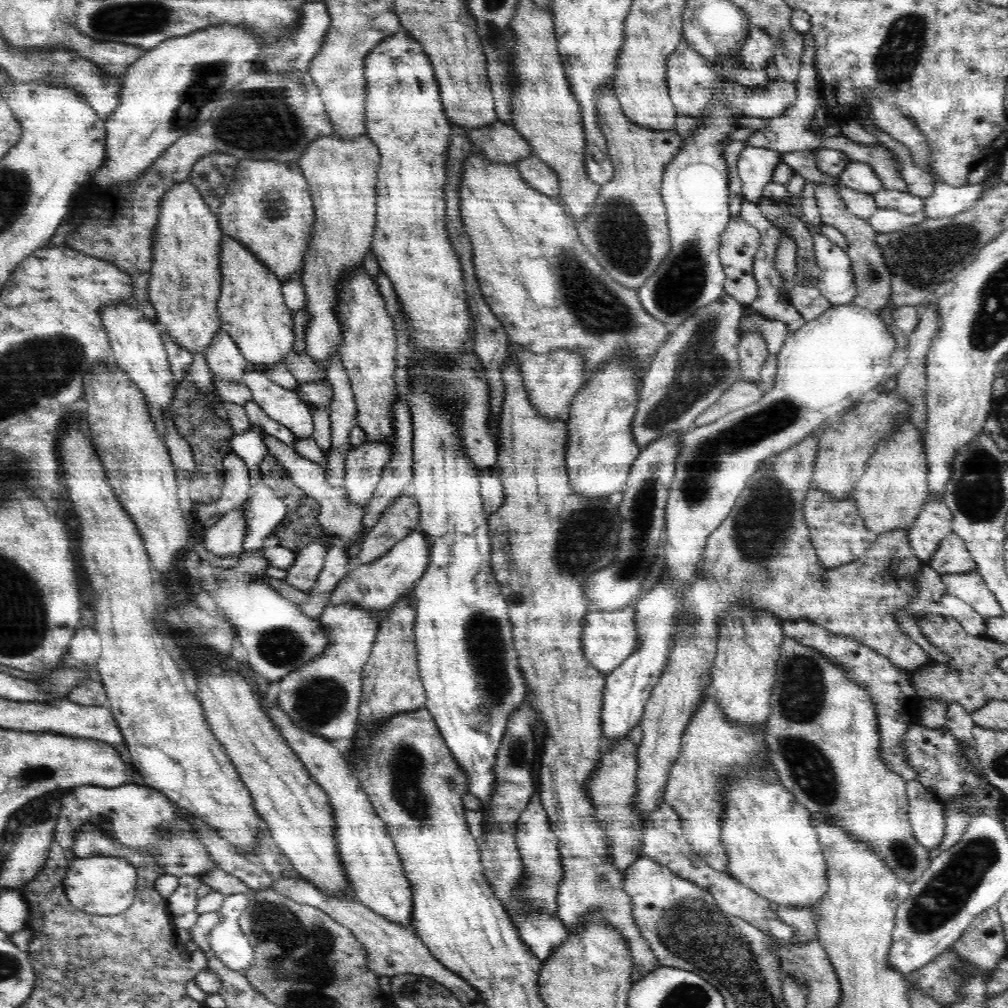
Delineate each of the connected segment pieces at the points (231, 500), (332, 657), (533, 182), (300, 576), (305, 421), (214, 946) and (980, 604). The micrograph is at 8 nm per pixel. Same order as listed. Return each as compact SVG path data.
M234 452L226 454L222 465L226 472L224 486L215 501L209 501L205 513L226 514L246 502L250 490L249 469L246 463Z
M354 604L327 605L318 617L330 637L326 652L279 681L278 705L292 719L292 723L328 741L354 740L362 700L363 668L374 647L378 622L390 612L390 607L378 611L379 615L376 615L376 611L358 608Z
M530 155L514 162L518 167L520 176L528 181L530 187L548 196L558 196L560 193L558 173L540 160L538 155Z
M312 542L306 548L302 548L296 553L294 564L287 568L285 581L298 590L309 592L324 566L329 548L330 544L323 542Z
M252 368L244 371L242 380L250 387L254 401L272 420L288 427L299 438L311 438L312 413L294 391L278 386L263 372Z
M249 894L225 895L221 907L217 910L221 919L208 932L208 943L215 956L226 967L243 972L251 967L254 950L239 927L239 918L248 906Z
M978 570L960 575L942 574L940 577L950 594L967 602L985 618L1006 615Z

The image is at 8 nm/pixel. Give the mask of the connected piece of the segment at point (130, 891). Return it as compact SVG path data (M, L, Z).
M103 854L87 858L71 856L62 884L70 903L81 911L100 916L117 915L128 910L135 899L137 872L123 858Z

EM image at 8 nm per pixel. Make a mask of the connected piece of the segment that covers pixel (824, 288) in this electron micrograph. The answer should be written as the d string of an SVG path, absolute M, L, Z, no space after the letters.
M806 223L813 239L816 263L820 268L817 287L833 305L848 304L857 293L852 273L851 259L847 252L817 233Z

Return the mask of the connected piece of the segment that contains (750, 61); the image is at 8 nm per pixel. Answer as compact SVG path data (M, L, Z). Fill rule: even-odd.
M752 27L746 42L740 46L740 64L746 69L765 70L776 52L776 41L762 28Z

